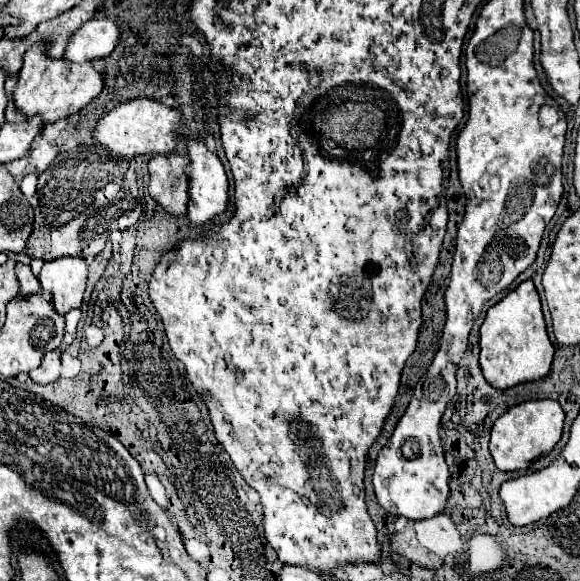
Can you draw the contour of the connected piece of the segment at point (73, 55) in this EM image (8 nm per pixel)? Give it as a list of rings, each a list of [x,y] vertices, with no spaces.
[[[91,19],[69,39],[63,59],[71,63],[87,63],[107,57],[119,41],[119,27],[109,19]]]

